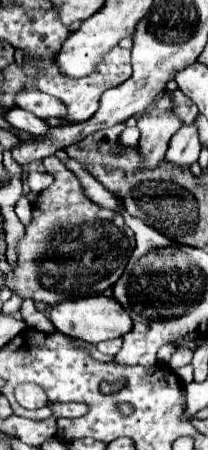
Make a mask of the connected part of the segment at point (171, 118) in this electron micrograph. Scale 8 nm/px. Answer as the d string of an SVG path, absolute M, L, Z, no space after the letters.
M163 93L155 107L139 117L137 127L141 129L139 149L143 159L147 159L151 165L155 165L159 159L165 157L169 139L175 135L175 131L183 125L183 121L175 115L173 99Z

